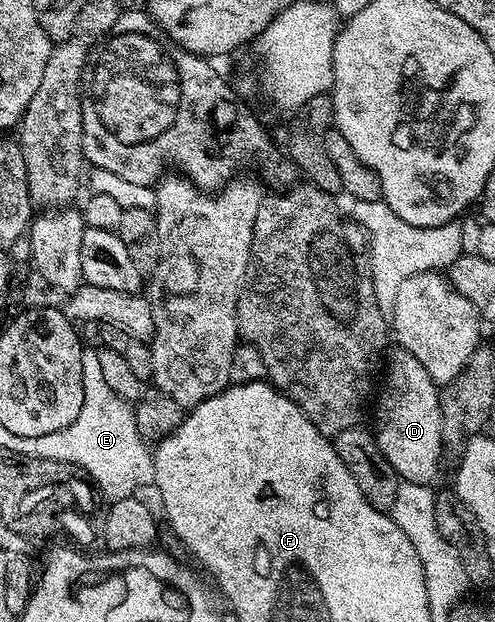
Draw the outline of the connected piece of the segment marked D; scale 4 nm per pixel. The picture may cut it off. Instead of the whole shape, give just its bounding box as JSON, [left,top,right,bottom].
[373,347,445,486]

